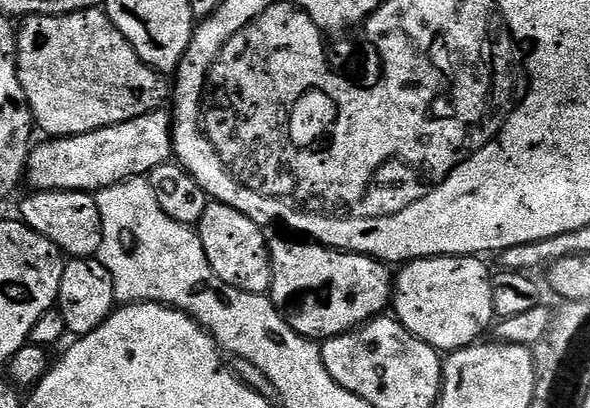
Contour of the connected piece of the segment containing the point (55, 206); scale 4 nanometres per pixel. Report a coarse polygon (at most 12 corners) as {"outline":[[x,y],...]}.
{"outline":[[34,191],[20,219],[76,259],[97,256],[102,222],[84,191]]}

